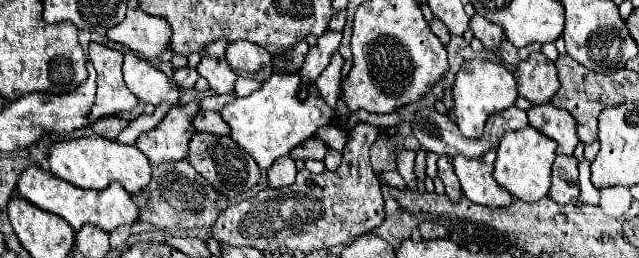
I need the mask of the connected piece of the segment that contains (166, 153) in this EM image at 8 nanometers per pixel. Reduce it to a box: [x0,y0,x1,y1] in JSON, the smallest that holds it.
[136,99,200,165]

